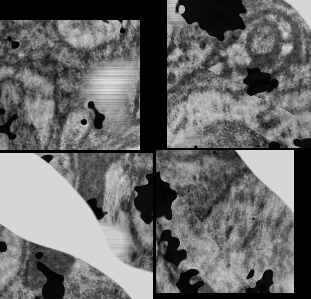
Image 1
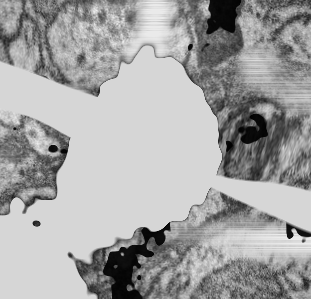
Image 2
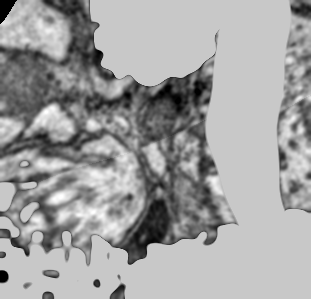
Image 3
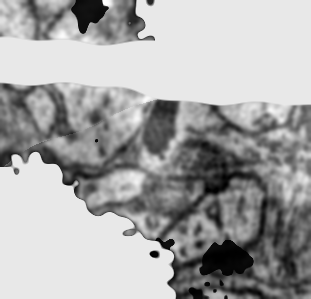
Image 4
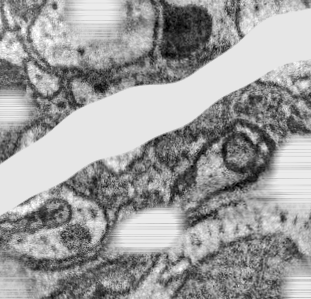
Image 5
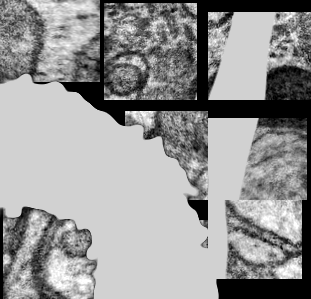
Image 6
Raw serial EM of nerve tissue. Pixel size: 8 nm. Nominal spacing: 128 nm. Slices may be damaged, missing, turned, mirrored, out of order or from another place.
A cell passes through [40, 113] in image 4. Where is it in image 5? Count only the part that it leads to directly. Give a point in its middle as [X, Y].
[8, 50]

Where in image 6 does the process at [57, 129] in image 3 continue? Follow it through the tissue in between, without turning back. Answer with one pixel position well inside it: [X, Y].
[248, 249]

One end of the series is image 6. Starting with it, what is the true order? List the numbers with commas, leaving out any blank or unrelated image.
6, 2, 5, 1, 3, 4

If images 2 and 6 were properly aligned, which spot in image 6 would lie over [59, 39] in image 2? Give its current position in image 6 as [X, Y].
[287, 222]

